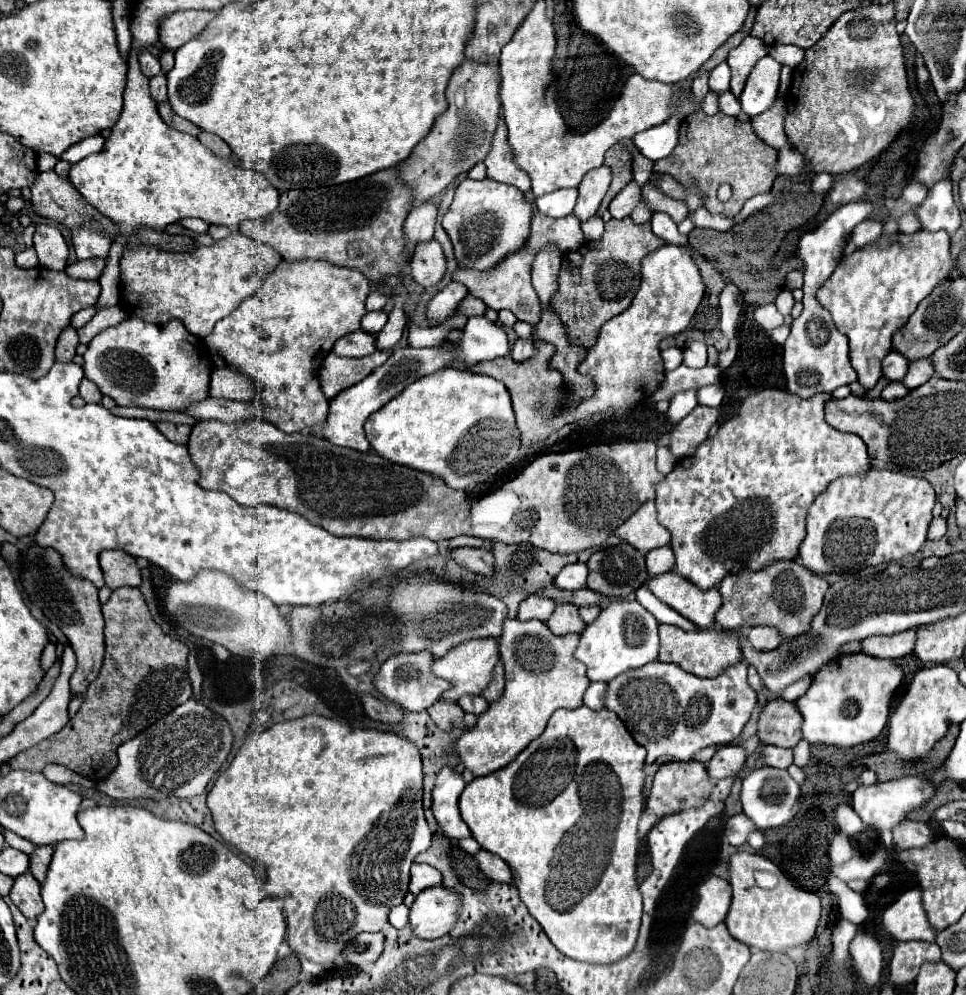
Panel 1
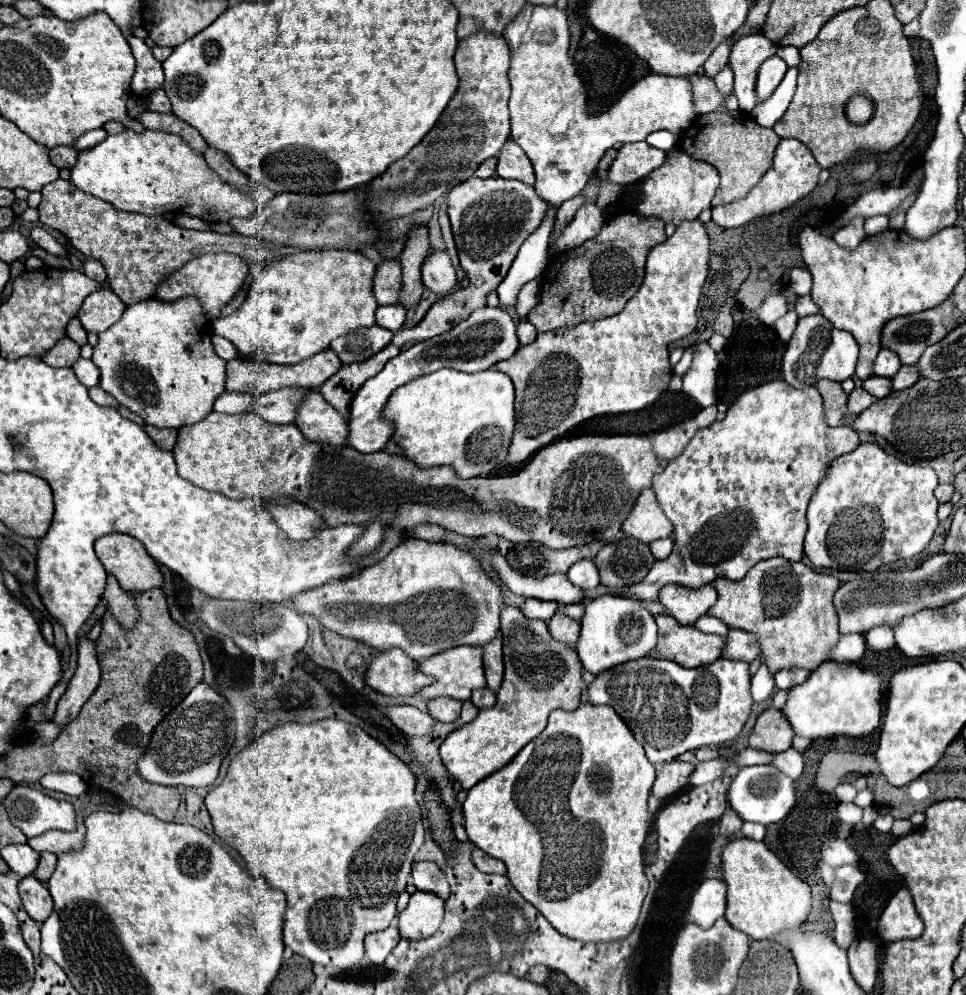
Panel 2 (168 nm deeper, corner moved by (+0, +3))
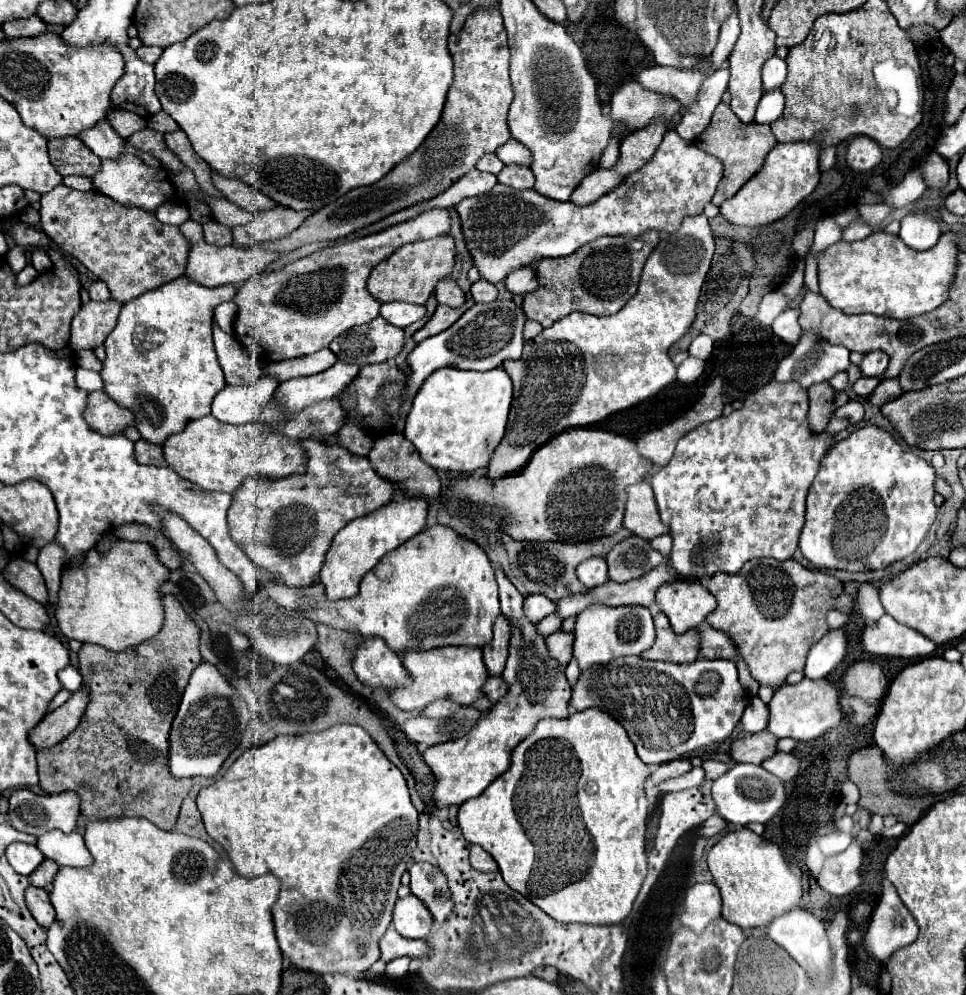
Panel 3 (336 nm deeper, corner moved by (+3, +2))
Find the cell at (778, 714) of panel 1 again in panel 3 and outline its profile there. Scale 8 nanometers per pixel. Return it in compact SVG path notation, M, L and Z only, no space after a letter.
M760 731L742 739L736 739L730 749L730 757L736 763L762 763L776 753L776 737L768 731Z

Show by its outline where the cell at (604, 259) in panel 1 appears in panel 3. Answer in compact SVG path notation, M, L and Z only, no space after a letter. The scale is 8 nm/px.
M648 231L640 235L642 249L632 251L624 247L624 237L600 237L576 253L562 259L540 259L538 261L538 289L524 297L524 313L528 319L550 327L558 319L570 315L572 311L592 313L592 315L614 315L620 311L628 299L638 291L642 267L648 255L658 243L658 231Z

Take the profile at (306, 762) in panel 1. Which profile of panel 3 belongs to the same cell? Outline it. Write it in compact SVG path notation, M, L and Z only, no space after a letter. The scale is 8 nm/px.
M336 725L320 733L304 733L304 735L278 735L270 743L262 747L248 749L240 755L232 767L222 775L222 779L214 781L212 785L204 787L198 793L198 809L202 813L204 827L208 835L220 843L232 861L236 873L242 877L258 877L264 873L272 873L282 883L282 893L272 907L272 917L276 925L276 939L284 957L292 961L302 971L326 975L326 973L352 973L352 971L366 971L380 959L378 941L386 933L392 921L392 909L396 903L396 891L400 887L400 877L408 867L412 851L416 849L416 831L418 831L418 811L410 801L410 793L406 787L406 779L402 777L400 769L392 765L380 747L372 741L372 737L360 725Z

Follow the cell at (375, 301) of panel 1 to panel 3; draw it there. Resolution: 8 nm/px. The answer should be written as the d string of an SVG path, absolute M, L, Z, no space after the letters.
M450 235L434 237L428 241L406 243L404 247L396 249L388 259L380 261L372 269L370 279L368 279L370 281L368 291L380 303L406 301L406 303L424 305L428 297L432 295L432 291L436 289L436 283L452 273L454 263L456 263L456 245L454 245L454 237Z

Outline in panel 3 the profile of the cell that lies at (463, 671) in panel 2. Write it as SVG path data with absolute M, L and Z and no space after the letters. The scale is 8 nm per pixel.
M438 647L428 651L406 651L402 665L412 677L412 683L390 691L392 703L402 711L422 711L436 699L450 699L458 705L472 705L482 693L482 685L488 679L488 669L482 661L482 649L476 647Z

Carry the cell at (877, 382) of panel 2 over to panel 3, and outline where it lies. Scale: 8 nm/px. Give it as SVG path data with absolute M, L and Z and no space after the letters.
M860 377L860 379L852 385L852 389L854 389L856 395L860 395L860 397L868 397L868 395L876 389L878 383L880 383L880 379L876 379L876 377Z

